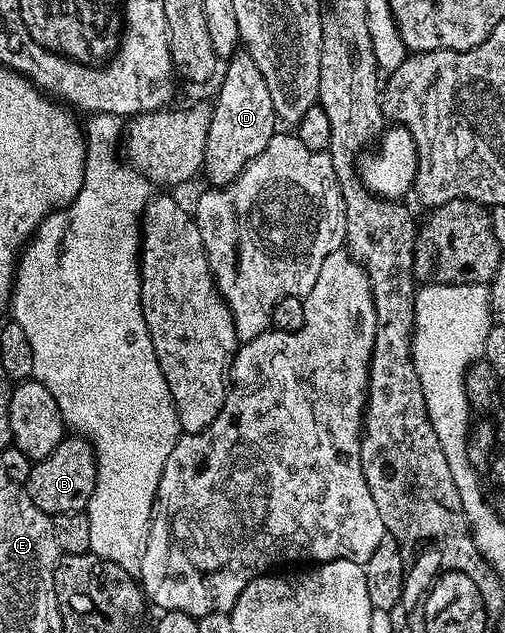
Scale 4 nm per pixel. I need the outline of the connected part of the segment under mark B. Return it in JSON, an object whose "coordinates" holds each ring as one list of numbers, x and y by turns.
{"coordinates":[[65,436,49,456,32,465,25,489,29,500,33,500,41,512,54,516,65,512,86,511,91,505,96,484,95,449,82,436]]}

